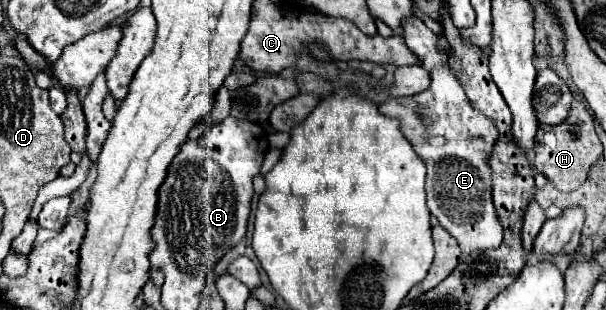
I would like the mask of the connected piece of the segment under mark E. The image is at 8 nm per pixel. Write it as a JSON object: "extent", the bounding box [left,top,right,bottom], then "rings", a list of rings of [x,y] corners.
{"extent":[378,66,504,254],"rings":[[[446,66],[430,70],[430,76],[430,90],[404,98],[388,98],[378,110],[400,122],[402,134],[426,164],[428,210],[458,240],[462,254],[498,248],[504,230],[492,202],[492,172],[488,166],[488,158],[498,140],[498,128],[488,116],[472,108],[464,88]]]}

